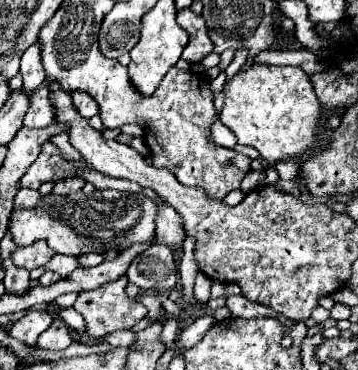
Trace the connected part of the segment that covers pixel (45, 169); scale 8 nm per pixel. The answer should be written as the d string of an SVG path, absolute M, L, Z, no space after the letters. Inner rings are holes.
M48 141L48 143L42 145L42 151L40 151L38 159L24 173L22 187L38 189L46 181L60 181L60 179L66 179L66 177L74 177L78 169L80 169L78 165L74 165L72 161L66 161L62 157L60 149L54 143ZM66 163L70 163L74 169L66 169L68 167ZM70 171L74 171L74 173L70 173Z

